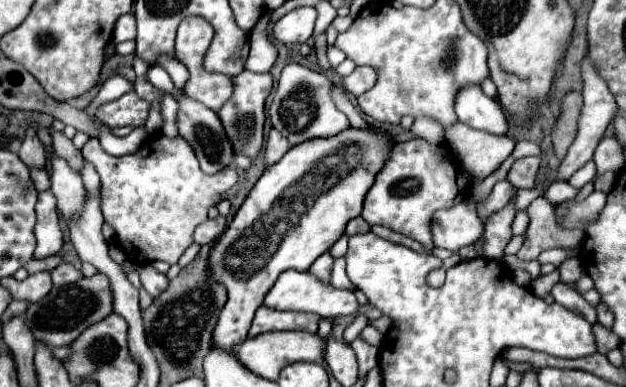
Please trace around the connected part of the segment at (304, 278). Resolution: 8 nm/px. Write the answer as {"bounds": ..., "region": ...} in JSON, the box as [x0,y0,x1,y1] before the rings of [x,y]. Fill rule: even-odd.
{"bounds":[264,270,358,318],"region":[[[286,270],[284,274],[280,274],[270,294],[266,294],[264,306],[272,306],[274,310],[300,310],[300,312],[314,312],[324,318],[336,318],[344,314],[354,314],[358,308],[358,300],[352,290],[338,290],[332,284],[318,280],[312,272]]]}

